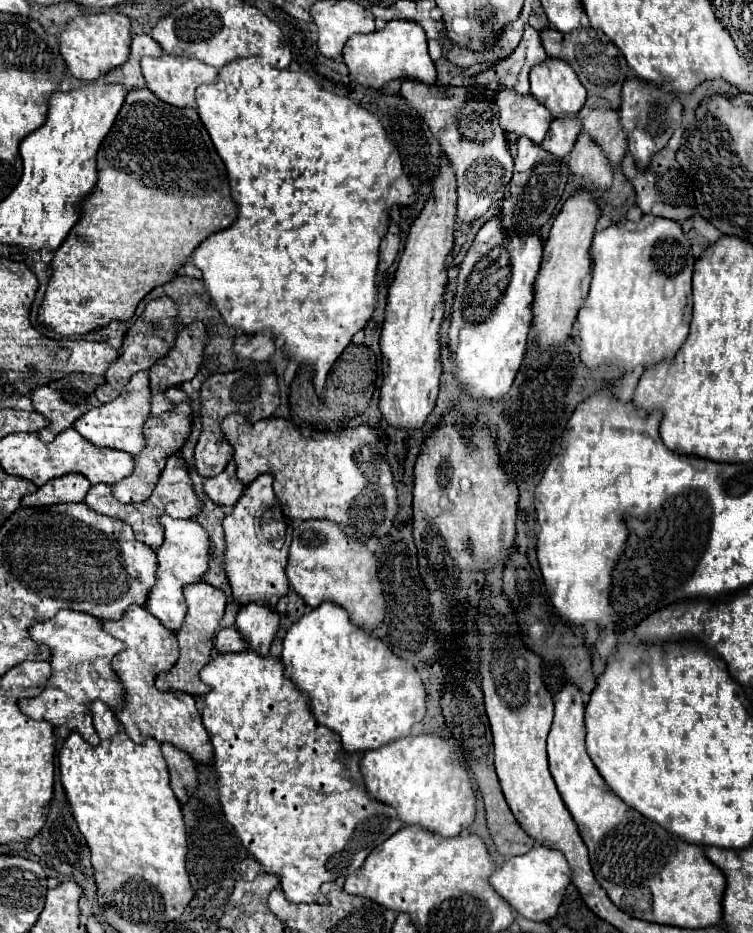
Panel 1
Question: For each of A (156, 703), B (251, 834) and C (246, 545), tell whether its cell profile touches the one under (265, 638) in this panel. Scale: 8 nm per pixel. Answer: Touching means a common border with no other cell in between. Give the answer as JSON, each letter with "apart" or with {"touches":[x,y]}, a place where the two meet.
{"A":"apart","B":{"touches":[256,652]},"C":{"touches":[260,604]}}

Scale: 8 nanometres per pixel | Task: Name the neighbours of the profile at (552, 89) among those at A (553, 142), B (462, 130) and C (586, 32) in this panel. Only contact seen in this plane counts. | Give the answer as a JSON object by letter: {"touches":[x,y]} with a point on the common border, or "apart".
{"A":{"touches":[565,115]},"B":"apart","C":{"touches":[572,70]}}

